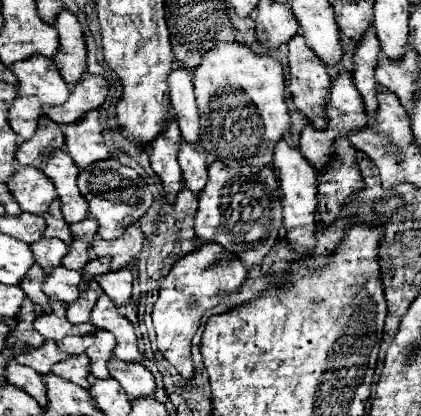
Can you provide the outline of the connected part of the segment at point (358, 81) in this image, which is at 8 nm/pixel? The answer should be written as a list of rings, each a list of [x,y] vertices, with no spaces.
[[[374,26],[364,34],[362,42],[356,46],[354,52],[354,86],[358,88],[358,92],[362,94],[364,106],[368,114],[376,114],[378,110],[378,100],[376,100],[376,78],[374,78],[374,70],[378,66],[378,58],[380,58],[380,44],[374,32]]]

